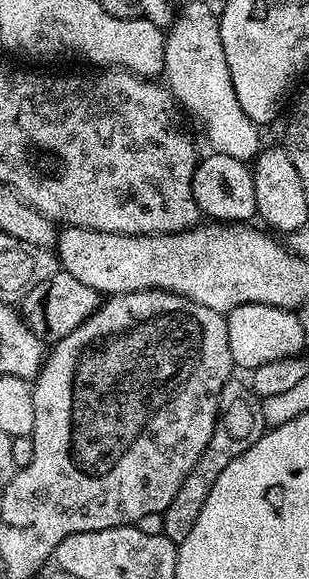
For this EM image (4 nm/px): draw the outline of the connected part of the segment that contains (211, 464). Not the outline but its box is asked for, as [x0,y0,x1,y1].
[162,378,264,546]

